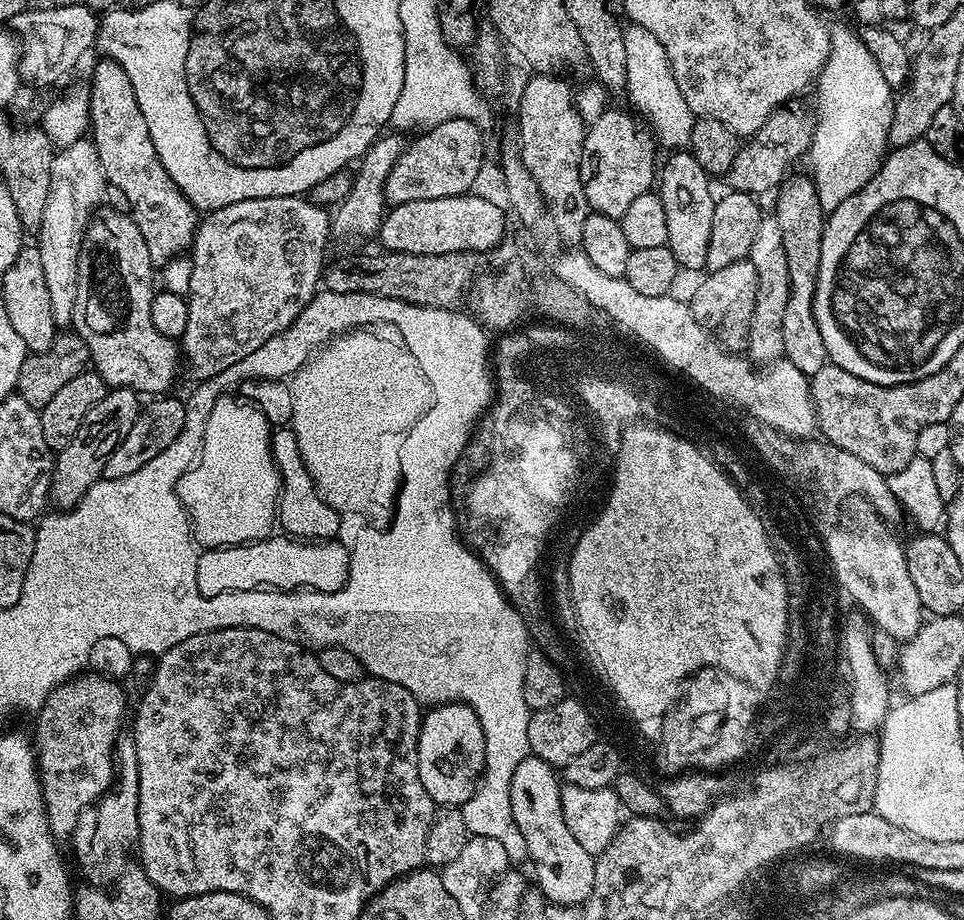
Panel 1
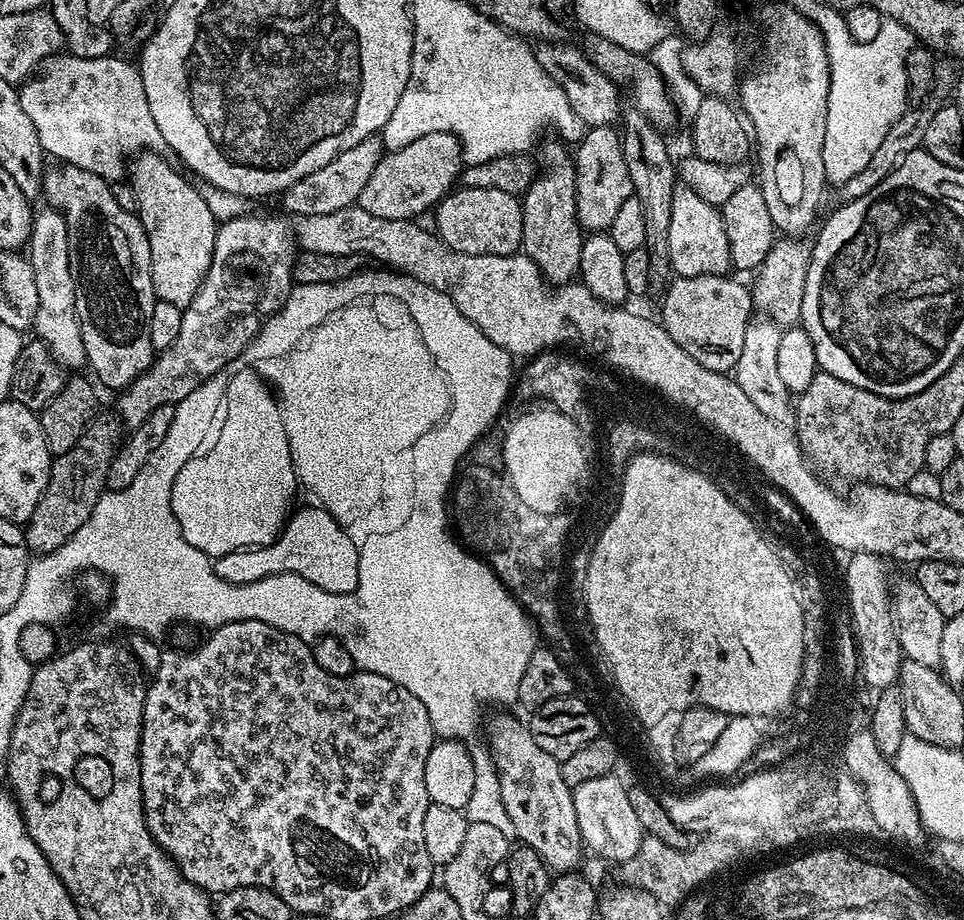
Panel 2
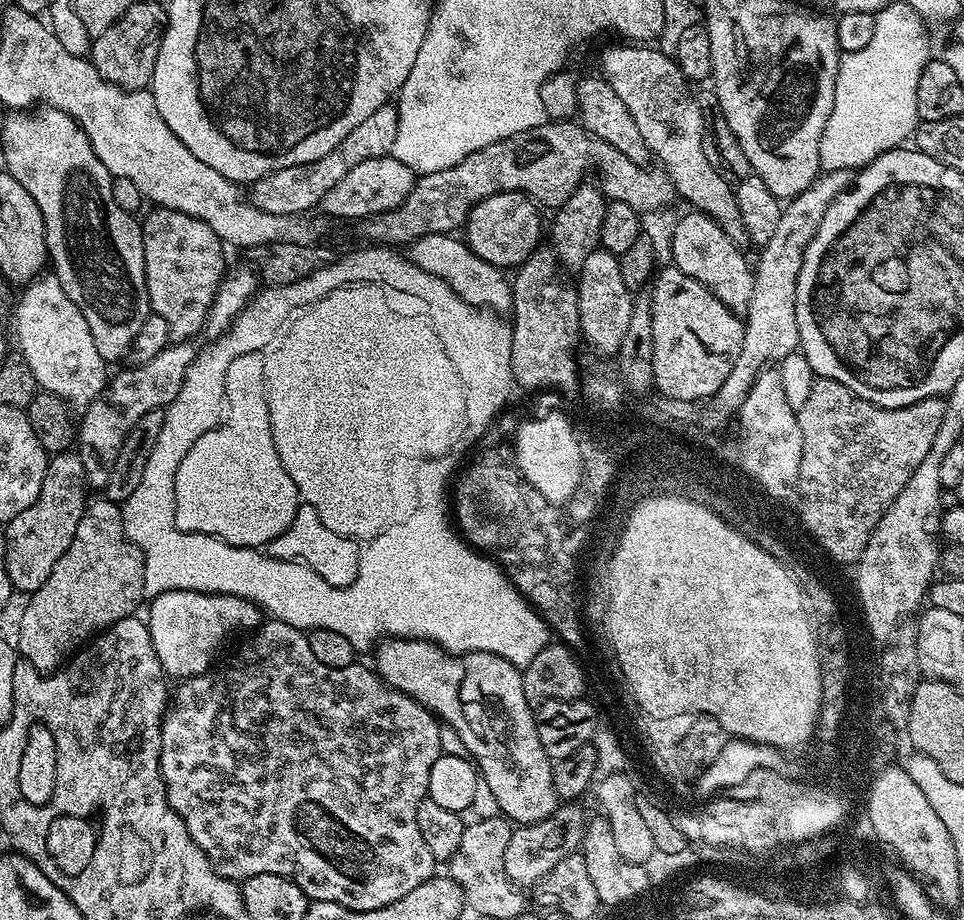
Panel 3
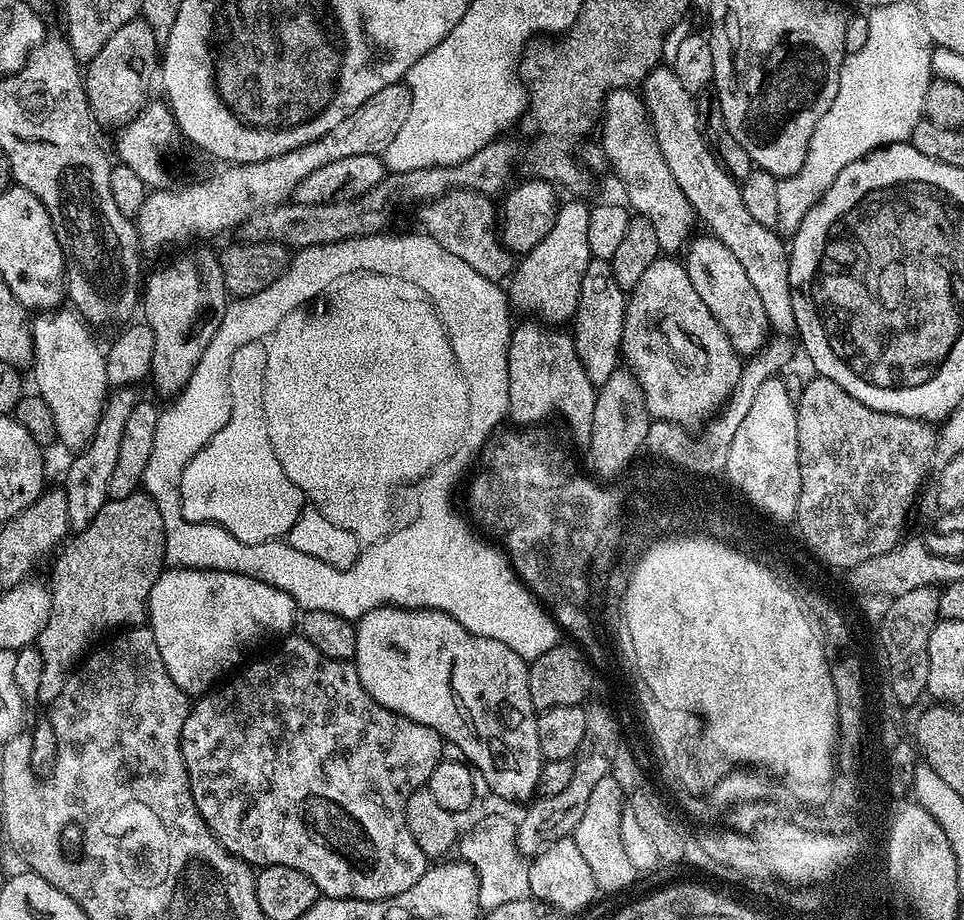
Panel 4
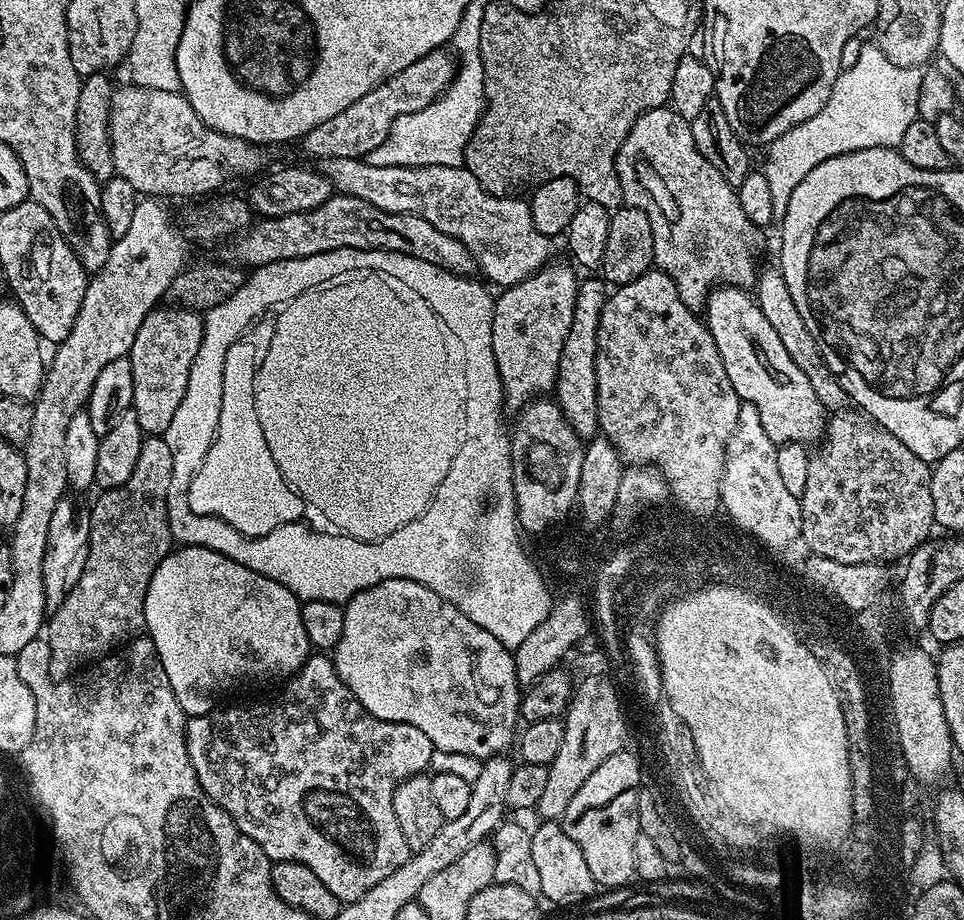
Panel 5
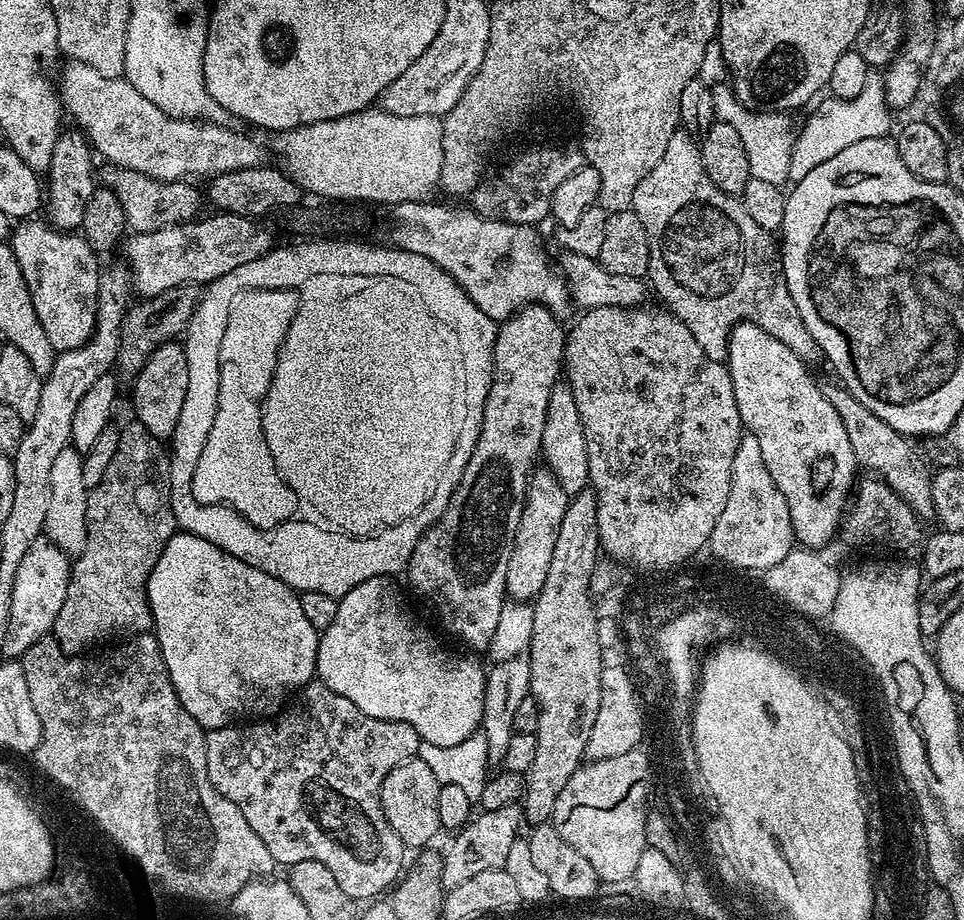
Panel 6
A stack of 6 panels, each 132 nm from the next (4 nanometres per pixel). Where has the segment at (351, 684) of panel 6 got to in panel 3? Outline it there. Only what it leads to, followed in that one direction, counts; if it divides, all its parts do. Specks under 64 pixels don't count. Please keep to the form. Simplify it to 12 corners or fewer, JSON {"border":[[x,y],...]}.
{"border":[[385,638],[375,671],[466,742],[501,813],[558,807],[524,674]]}

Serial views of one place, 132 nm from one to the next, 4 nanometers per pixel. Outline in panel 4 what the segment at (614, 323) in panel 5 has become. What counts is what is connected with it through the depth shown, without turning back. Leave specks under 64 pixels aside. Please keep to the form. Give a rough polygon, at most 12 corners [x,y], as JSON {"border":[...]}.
{"border":[[687,267],[627,293],[620,354],[652,420],[716,416],[740,353]]}

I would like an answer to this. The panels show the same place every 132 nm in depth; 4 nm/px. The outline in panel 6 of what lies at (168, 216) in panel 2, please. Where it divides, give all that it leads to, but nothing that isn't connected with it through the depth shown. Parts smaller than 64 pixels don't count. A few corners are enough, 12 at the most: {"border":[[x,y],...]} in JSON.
{"border":[[180,342],[155,348],[131,381],[135,419],[171,438],[190,374]]}

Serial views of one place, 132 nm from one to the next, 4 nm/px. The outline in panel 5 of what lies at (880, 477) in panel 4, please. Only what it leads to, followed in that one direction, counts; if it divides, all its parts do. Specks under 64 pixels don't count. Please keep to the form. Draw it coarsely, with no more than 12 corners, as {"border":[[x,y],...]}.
{"border":[[856,416],[827,421],[803,528],[836,562],[933,535],[929,461]]}

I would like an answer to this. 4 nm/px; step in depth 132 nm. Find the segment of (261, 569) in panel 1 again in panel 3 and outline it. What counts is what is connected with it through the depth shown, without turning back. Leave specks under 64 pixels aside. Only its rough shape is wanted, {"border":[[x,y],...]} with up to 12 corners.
{"border":[[314,506],[266,545],[330,586],[358,578],[362,549],[334,534]]}

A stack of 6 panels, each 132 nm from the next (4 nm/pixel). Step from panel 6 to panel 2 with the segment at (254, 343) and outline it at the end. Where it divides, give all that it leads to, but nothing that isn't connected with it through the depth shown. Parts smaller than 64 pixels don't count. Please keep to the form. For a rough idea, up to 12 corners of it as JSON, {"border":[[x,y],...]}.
{"border":[[233,371],[174,478],[209,558],[274,542],[298,492],[269,381]]}

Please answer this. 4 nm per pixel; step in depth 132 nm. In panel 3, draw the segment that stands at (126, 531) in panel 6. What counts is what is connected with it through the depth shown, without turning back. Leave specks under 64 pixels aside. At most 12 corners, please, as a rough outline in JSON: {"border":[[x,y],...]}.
{"border":[[93,499],[14,636],[41,674],[133,615],[144,555]]}

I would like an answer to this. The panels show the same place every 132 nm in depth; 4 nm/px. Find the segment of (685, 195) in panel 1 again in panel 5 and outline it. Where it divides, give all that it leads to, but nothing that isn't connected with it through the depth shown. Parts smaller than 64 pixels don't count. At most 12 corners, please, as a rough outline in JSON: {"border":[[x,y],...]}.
{"border":[[743,288],[707,296],[726,378],[778,446],[817,443],[825,401]]}

